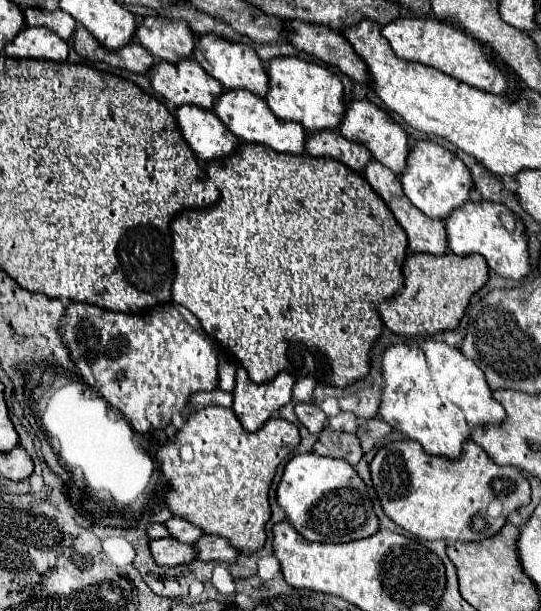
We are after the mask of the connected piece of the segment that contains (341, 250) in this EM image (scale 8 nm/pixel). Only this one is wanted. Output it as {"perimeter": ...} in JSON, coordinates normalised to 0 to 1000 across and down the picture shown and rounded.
{"perimeter":[[[445,234],[445,247],[431,254],[431,260],[416,260],[416,267],[386,267],[383,286],[409,313],[405,332],[386,342],[346,342],[335,345],[320,365],[320,424],[323,424],[323,460],[320,460],[320,493],[346,502],[372,529],[379,545],[409,561],[409,568],[457,604],[464,624],[494,627],[519,607],[538,610],[542,617],[579,617],[586,627],[630,633],[671,620],[686,604],[686,565],[708,542],[708,525],[701,516],[701,502],[726,489],[745,470],[745,430],[752,424],[752,381],[734,365],[712,329],[689,313],[689,306],[675,296],[671,286],[649,280],[634,267],[619,267],[616,260],[582,260],[575,254],[512,254],[512,247],[497,247],[497,241],[475,241],[475,234]]]}

